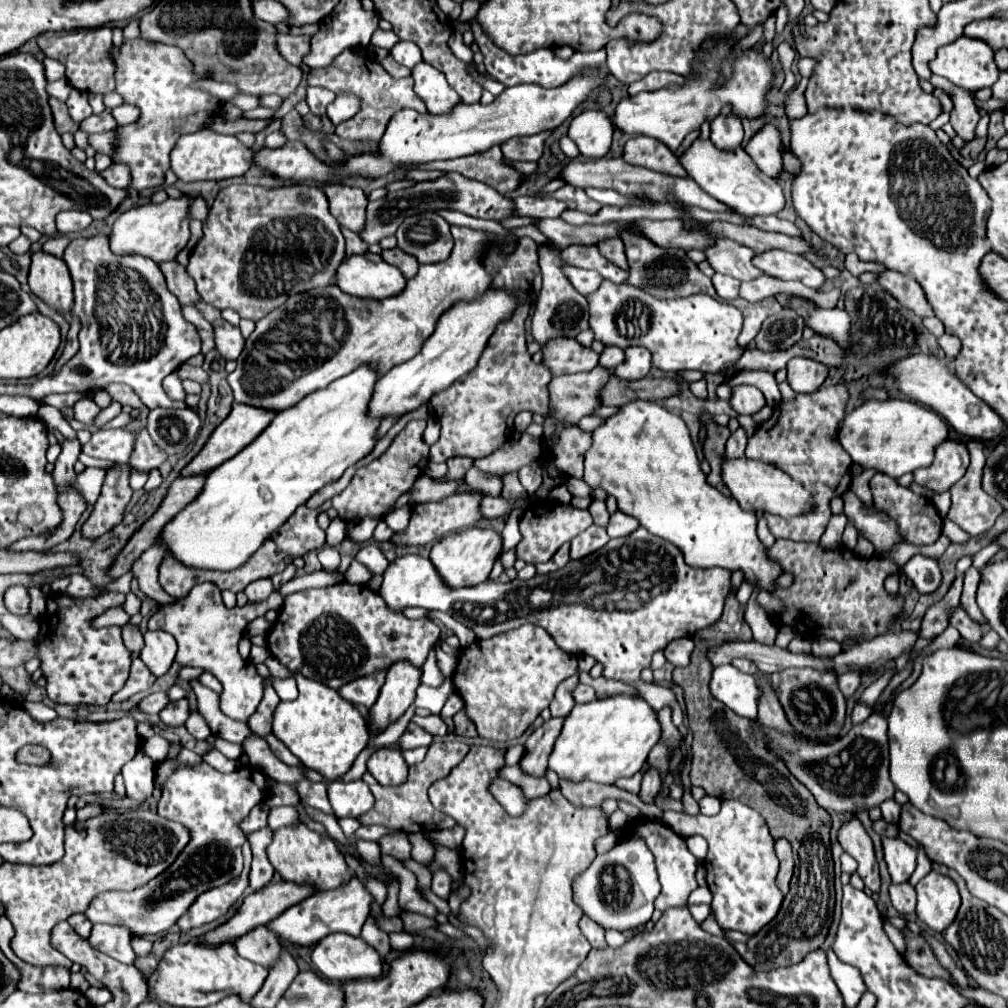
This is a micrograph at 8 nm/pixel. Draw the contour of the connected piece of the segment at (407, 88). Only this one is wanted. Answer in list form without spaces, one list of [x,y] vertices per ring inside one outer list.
[[[364,48],[342,52],[330,66],[310,70],[306,80],[308,80],[310,86],[322,86],[322,88],[328,88],[336,94],[352,92],[354,96],[360,98],[362,108],[358,110],[358,114],[336,126],[336,134],[342,136],[342,138],[348,138],[348,140],[380,142],[382,132],[386,130],[386,124],[388,124],[388,120],[392,118],[394,112],[398,112],[402,108],[414,108],[418,112],[426,112],[426,104],[422,104],[418,100],[418,96],[414,96],[414,88],[412,88],[414,80],[410,76],[400,78],[400,80],[392,78]]]

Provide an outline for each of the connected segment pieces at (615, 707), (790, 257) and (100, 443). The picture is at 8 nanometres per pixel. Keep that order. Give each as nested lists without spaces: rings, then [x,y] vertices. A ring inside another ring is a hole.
[[[610,696],[586,704],[576,704],[562,724],[562,732],[554,742],[548,768],[562,780],[590,780],[598,784],[614,784],[618,778],[630,778],[642,770],[648,752],[660,740],[662,728],[656,712],[642,698]]]
[[[774,250],[774,252],[758,254],[754,256],[754,266],[778,280],[800,280],[802,284],[814,290],[818,290],[824,282],[824,274],[820,272],[820,268],[816,268],[804,256],[792,252]]]
[[[96,430],[92,434],[92,438],[82,446],[82,452],[92,458],[104,458],[110,462],[128,462],[132,448],[134,448],[132,432],[128,432],[128,430]]]

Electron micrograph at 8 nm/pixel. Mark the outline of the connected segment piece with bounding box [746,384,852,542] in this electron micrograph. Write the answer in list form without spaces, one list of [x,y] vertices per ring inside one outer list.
[[[844,384],[820,388],[818,392],[812,394],[798,394],[794,402],[778,404],[770,420],[762,422],[756,434],[748,440],[746,458],[774,462],[780,470],[790,474],[812,494],[814,510],[800,518],[784,520],[774,514],[764,514],[768,530],[774,534],[774,538],[818,542],[832,518],[830,500],[834,496],[842,496],[850,488],[852,460],[848,452],[838,442],[834,442],[840,422],[844,418],[846,402],[848,402],[848,390]]]

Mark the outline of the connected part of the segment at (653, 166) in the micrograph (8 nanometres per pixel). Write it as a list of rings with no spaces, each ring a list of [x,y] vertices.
[[[634,136],[624,146],[624,156],[628,164],[644,166],[656,172],[664,172],[670,176],[686,176],[686,170],[680,166],[678,158],[662,144],[650,136]]]

